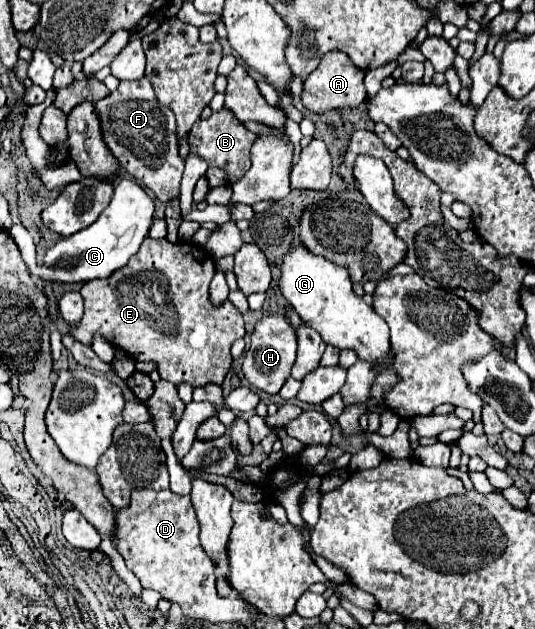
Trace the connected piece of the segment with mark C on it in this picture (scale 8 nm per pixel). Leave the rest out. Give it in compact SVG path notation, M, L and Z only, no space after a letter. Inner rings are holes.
M122 177L114 189L110 205L100 213L98 221L82 229L82 233L74 233L74 237L64 237L56 245L52 245L44 255L44 263L34 267L30 273L40 277L42 281L60 285L106 279L116 269L122 269L134 253L138 253L144 237L150 231L152 215L154 201L134 183L134 179Z

